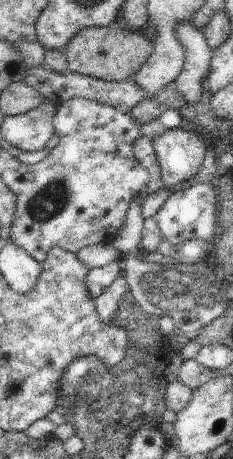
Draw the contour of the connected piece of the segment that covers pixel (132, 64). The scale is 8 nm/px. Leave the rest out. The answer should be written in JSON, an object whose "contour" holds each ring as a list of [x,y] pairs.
{"contour":[[[121,22],[109,27],[89,27],[80,30],[77,36],[70,40],[64,53],[68,60],[69,73],[79,73],[120,83],[133,78],[137,71],[151,56],[153,43],[144,38],[139,31],[131,31]]]}

